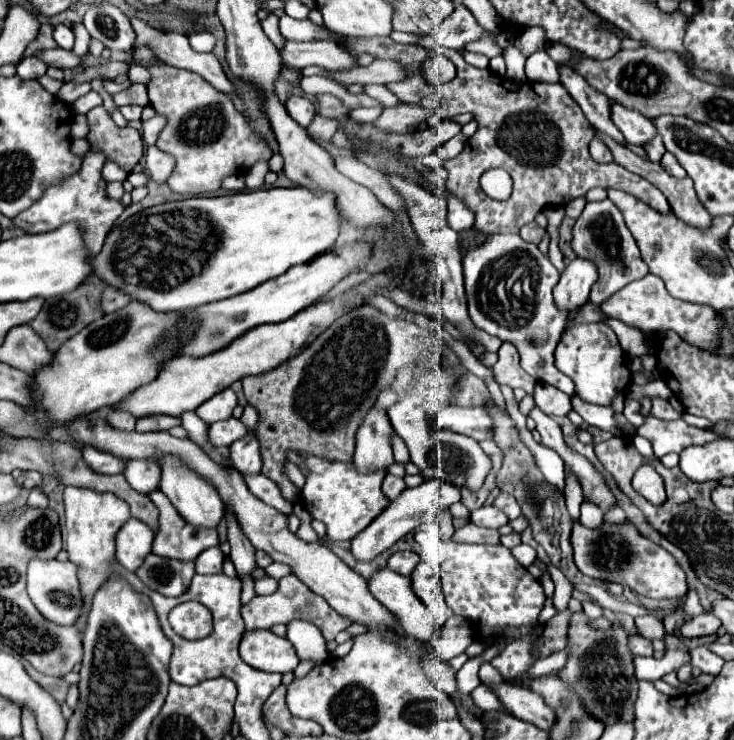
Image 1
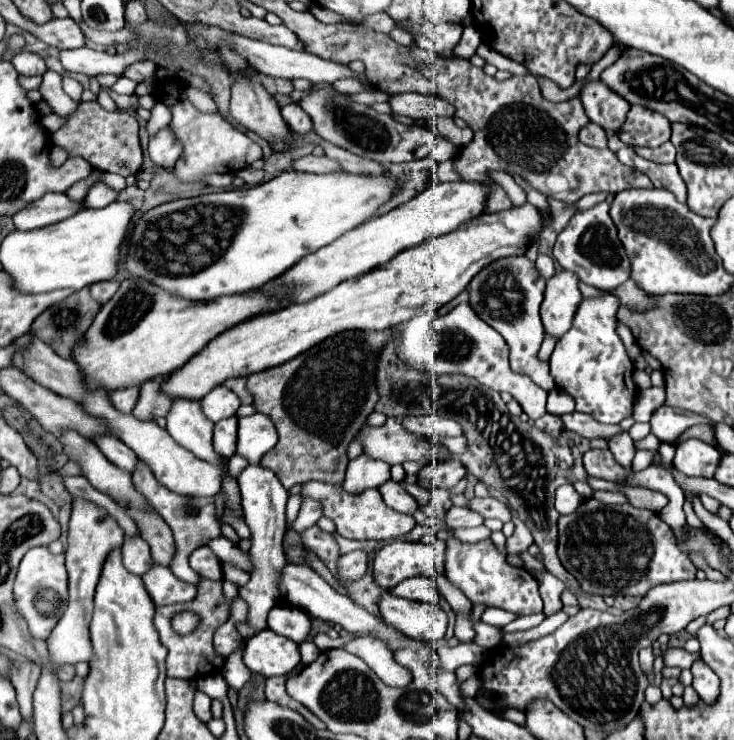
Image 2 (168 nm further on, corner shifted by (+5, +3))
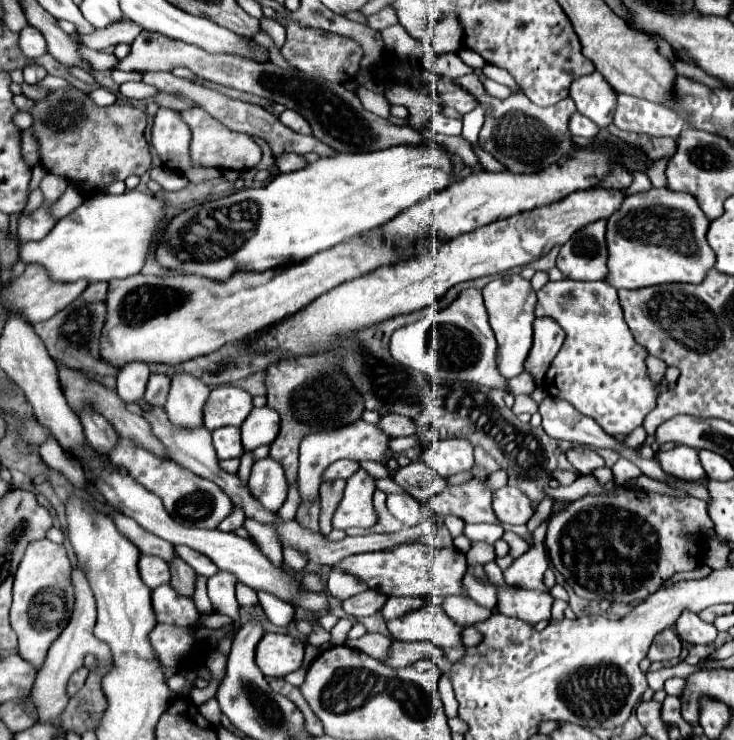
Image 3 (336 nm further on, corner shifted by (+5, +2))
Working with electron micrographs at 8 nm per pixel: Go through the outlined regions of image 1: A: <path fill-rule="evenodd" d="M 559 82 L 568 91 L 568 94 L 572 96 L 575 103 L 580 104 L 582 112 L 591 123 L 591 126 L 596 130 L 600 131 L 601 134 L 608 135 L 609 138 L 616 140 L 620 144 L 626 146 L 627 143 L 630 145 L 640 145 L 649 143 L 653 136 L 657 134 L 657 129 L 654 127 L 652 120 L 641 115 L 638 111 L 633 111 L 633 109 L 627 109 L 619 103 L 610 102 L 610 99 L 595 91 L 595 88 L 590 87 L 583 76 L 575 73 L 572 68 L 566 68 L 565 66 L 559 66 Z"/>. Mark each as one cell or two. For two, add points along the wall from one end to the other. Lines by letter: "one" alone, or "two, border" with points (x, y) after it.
A: two, border (611, 102), (611, 121), (627, 142)

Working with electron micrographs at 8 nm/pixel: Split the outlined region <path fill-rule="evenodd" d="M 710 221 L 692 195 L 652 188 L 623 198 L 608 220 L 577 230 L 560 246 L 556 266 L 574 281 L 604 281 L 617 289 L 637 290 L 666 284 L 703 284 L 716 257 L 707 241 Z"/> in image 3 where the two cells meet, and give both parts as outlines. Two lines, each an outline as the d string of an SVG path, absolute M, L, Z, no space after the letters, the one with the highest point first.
M652 188L645 193L635 193L623 198L619 209L608 217L606 240L608 268L606 282L617 289L637 290L666 284L703 284L707 272L714 268L716 257L707 241L710 221L702 213L692 195L671 191L668 188Z
M608 220L592 221L560 246L556 258L560 273L574 281L606 282L609 274L607 226Z

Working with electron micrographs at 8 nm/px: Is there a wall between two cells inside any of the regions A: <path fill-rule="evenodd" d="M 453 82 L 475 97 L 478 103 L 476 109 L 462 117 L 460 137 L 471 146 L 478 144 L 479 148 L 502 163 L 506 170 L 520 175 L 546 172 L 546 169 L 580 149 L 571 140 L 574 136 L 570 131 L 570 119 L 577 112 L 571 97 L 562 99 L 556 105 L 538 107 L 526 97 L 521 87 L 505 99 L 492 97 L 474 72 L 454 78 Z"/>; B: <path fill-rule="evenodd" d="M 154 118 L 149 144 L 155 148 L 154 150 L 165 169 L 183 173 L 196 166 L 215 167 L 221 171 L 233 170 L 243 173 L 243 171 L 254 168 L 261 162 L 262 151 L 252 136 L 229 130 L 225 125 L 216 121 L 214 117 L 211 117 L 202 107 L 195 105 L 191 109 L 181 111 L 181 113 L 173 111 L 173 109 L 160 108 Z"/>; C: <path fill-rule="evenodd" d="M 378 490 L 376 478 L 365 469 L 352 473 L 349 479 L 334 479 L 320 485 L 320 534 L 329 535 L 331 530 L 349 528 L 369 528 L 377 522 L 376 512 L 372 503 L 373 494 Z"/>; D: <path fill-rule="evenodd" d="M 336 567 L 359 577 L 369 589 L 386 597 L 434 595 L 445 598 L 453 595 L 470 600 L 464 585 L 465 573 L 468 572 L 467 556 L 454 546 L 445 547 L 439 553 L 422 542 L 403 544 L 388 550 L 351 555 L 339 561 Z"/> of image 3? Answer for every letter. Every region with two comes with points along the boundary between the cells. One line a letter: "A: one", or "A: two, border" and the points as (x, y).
A: two, border (478, 106), (481, 106), (484, 110), (484, 120), (478, 131), (477, 143)
B: two, border (180, 113), (181, 119), (187, 125), (191, 134), (189, 157), (194, 166)
C: two, border (346, 480), (343, 494), (331, 517), (333, 528)
D: one

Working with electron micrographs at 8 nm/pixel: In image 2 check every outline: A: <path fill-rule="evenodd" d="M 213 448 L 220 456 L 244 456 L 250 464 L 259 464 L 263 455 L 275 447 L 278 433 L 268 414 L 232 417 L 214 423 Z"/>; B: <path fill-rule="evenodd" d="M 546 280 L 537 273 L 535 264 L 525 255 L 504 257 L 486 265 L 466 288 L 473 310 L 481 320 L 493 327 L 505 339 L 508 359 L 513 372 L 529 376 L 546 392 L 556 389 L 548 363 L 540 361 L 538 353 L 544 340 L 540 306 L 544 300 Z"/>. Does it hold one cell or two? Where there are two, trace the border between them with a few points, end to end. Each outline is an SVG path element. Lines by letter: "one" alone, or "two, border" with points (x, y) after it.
A: two, border (238, 418), (237, 436), (236, 453)
B: one

